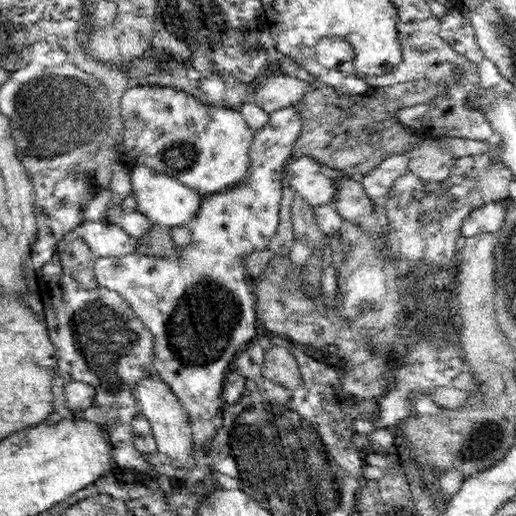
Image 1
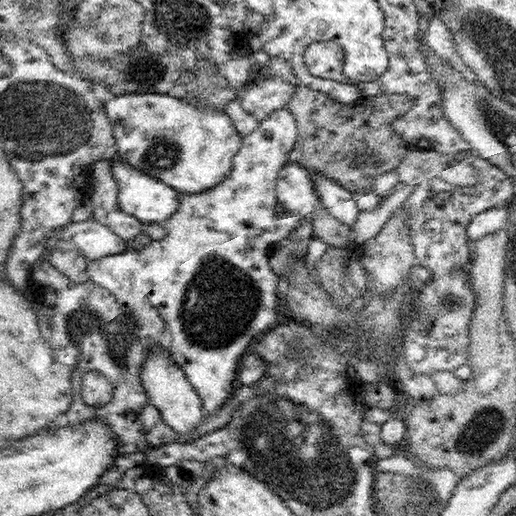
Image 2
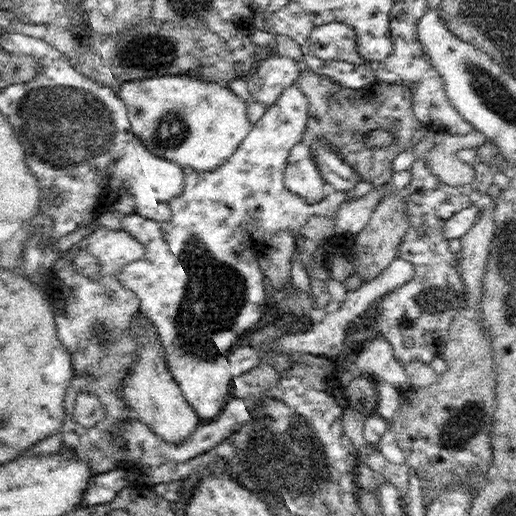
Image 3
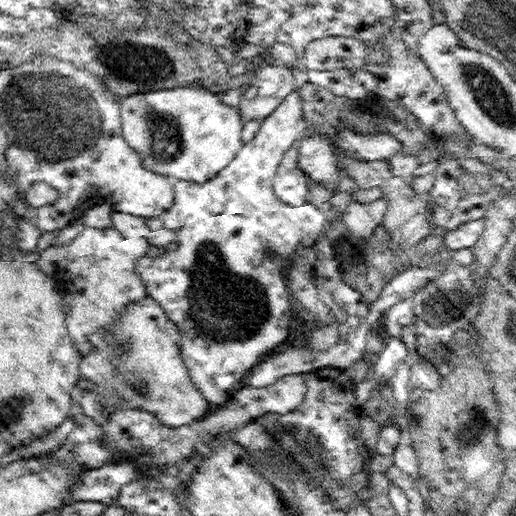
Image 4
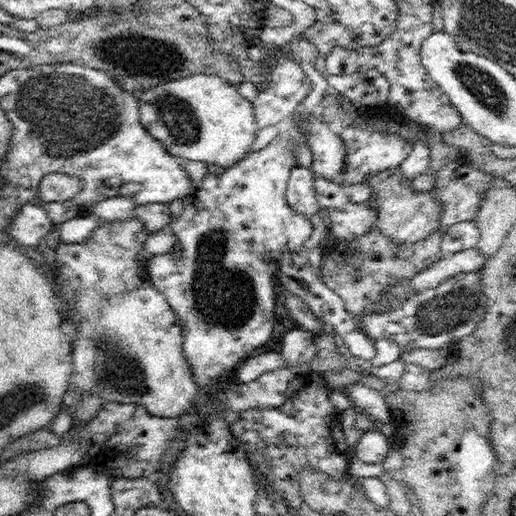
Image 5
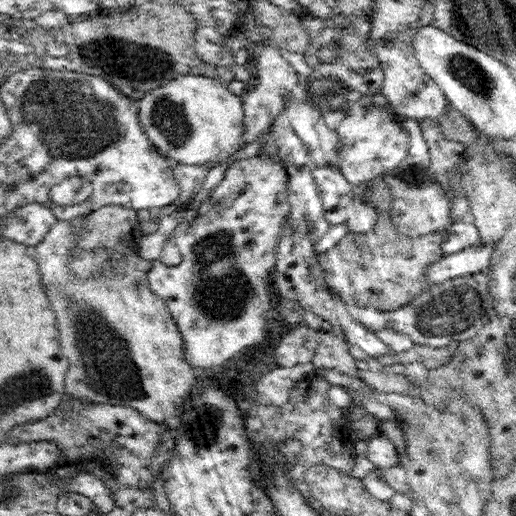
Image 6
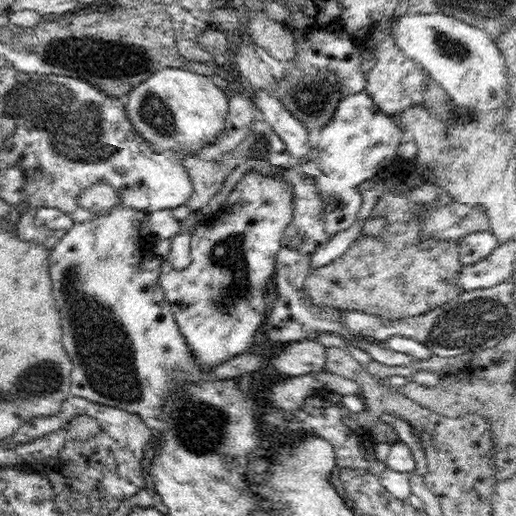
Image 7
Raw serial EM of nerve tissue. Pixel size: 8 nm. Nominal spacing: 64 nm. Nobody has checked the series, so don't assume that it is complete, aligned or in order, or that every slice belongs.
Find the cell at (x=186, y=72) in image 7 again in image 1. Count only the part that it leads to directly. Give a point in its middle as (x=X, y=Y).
(x=210, y=148)

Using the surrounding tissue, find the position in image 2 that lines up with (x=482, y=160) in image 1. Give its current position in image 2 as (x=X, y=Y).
(x=487, y=163)

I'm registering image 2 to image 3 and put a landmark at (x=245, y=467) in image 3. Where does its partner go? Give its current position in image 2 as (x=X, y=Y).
(x=253, y=450)

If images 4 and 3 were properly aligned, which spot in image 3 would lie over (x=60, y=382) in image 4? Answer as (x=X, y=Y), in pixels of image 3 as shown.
(x=54, y=390)

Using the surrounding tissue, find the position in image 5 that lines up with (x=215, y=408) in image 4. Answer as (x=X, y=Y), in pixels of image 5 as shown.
(x=205, y=400)

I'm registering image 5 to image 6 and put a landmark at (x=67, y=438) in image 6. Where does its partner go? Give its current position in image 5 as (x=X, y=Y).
(x=64, y=445)

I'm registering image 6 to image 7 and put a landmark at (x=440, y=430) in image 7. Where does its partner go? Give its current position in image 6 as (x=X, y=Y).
(x=428, y=427)

